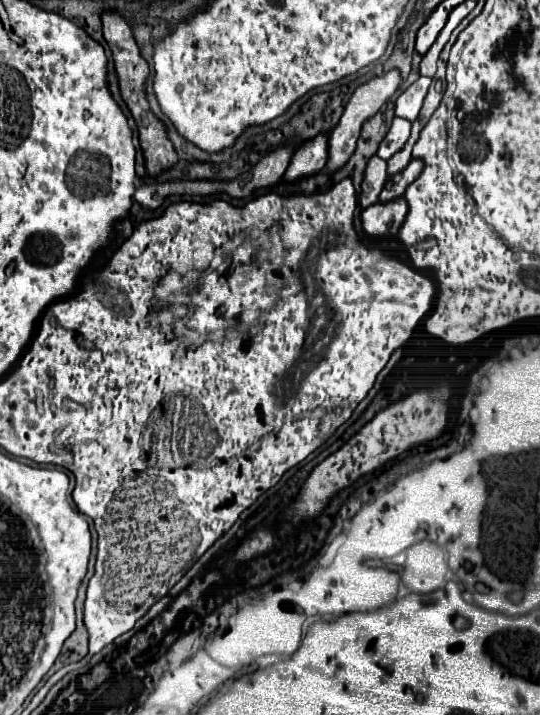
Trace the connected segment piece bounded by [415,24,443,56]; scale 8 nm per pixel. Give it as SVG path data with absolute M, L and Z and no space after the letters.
M425 24L419 28L419 32L417 32L417 42L415 42L415 50L417 50L421 56L431 48L431 44L435 42L437 34L441 32L441 28L443 28L443 26L425 26Z

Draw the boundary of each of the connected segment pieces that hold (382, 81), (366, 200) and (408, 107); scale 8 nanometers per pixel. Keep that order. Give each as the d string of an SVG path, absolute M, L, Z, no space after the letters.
M391 70L391 72L387 72L387 74L379 76L379 78L373 78L373 80L365 82L365 84L361 84L351 94L351 98L349 98L349 102L345 106L345 112L343 112L339 124L333 128L333 132L331 132L329 140L327 140L327 144L329 144L329 160L327 160L325 168L323 168L325 174L331 176L331 174L335 174L339 168L343 168L349 162L349 158L351 158L351 154L355 150L355 144L357 144L357 138L359 138L359 132L361 132L363 122L369 120L373 114L377 114L377 110L395 94L399 82L401 82L399 72L397 70Z
M379 156L369 158L365 176L361 182L361 192L359 192L359 206L369 208L379 200L379 194L387 182L387 162L381 160Z
M421 76L417 82L413 82L395 102L395 116L405 118L409 122L415 122L423 104L423 98L427 94L427 88L431 84L431 78Z

